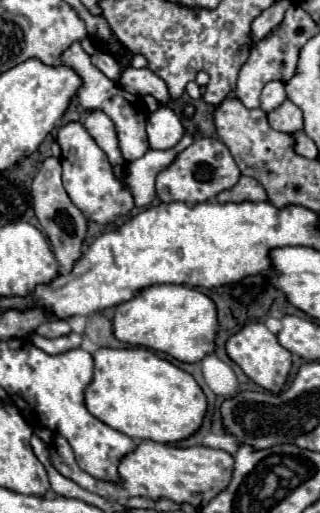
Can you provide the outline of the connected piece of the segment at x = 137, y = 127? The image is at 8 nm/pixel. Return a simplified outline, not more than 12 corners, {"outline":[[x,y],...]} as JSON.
{"outline":[[79,42],[61,54],[83,84],[77,102],[103,110],[121,152],[147,152],[143,98],[93,66]]}

